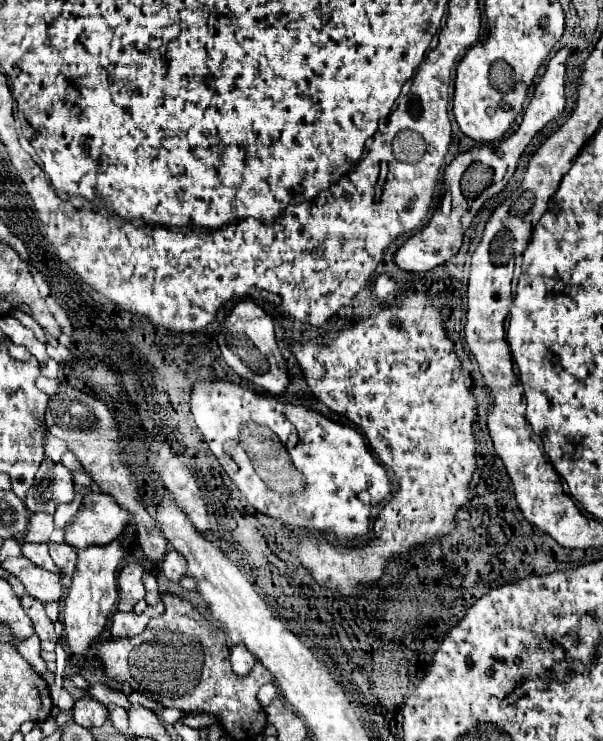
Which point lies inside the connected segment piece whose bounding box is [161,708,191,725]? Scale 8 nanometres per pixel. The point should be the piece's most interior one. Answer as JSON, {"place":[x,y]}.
{"place":[169,715]}

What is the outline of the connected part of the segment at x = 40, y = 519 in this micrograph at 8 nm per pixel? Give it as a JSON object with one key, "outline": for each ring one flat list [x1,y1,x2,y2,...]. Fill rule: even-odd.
{"outline":[[32,514,32,520,28,524,28,532,26,532,26,542,48,542,50,534,54,530,54,520,50,514]]}

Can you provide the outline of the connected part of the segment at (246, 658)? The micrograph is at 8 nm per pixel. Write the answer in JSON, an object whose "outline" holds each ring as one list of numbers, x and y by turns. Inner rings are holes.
{"outline":[[236,644,230,650,230,662,232,662,232,670,242,676,250,672,256,658,252,656,252,652,248,652,248,648,244,648,244,644]]}

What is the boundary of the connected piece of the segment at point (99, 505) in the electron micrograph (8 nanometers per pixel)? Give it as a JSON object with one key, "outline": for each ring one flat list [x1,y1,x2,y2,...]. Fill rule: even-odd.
{"outline":[[92,492,84,498,80,510,66,524,64,540,74,548,104,546,124,534,128,520,130,514,122,510,110,496]]}

